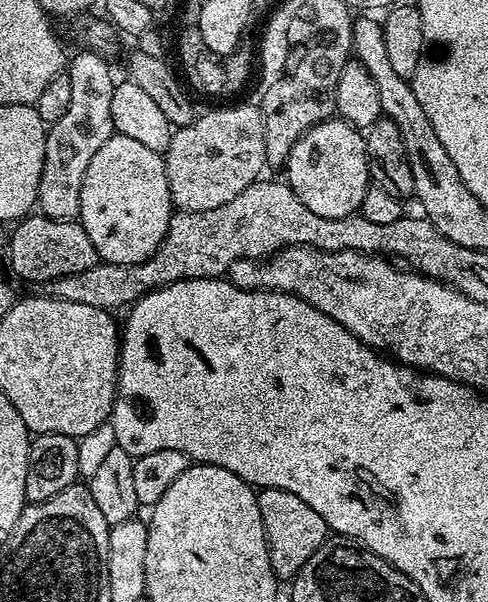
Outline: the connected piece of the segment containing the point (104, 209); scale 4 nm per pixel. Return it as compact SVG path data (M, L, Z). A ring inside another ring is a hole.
M113 133L110 140L106 140L106 144L102 144L102 148L98 148L98 152L94 152L94 160L90 160L90 168L86 168L86 176L82 180L82 204L80 205L79 223L86 232L86 236L90 236L90 244L94 244L97 255L103 261L110 264L126 264L133 266L139 262L144 262L151 256L162 244L162 240L168 231L168 225L172 219L174 207L172 205L172 197L170 196L170 184L166 180L166 168L164 167L164 159L161 154L154 152L150 148L146 148L139 140L130 140L130 136L122 136Z

